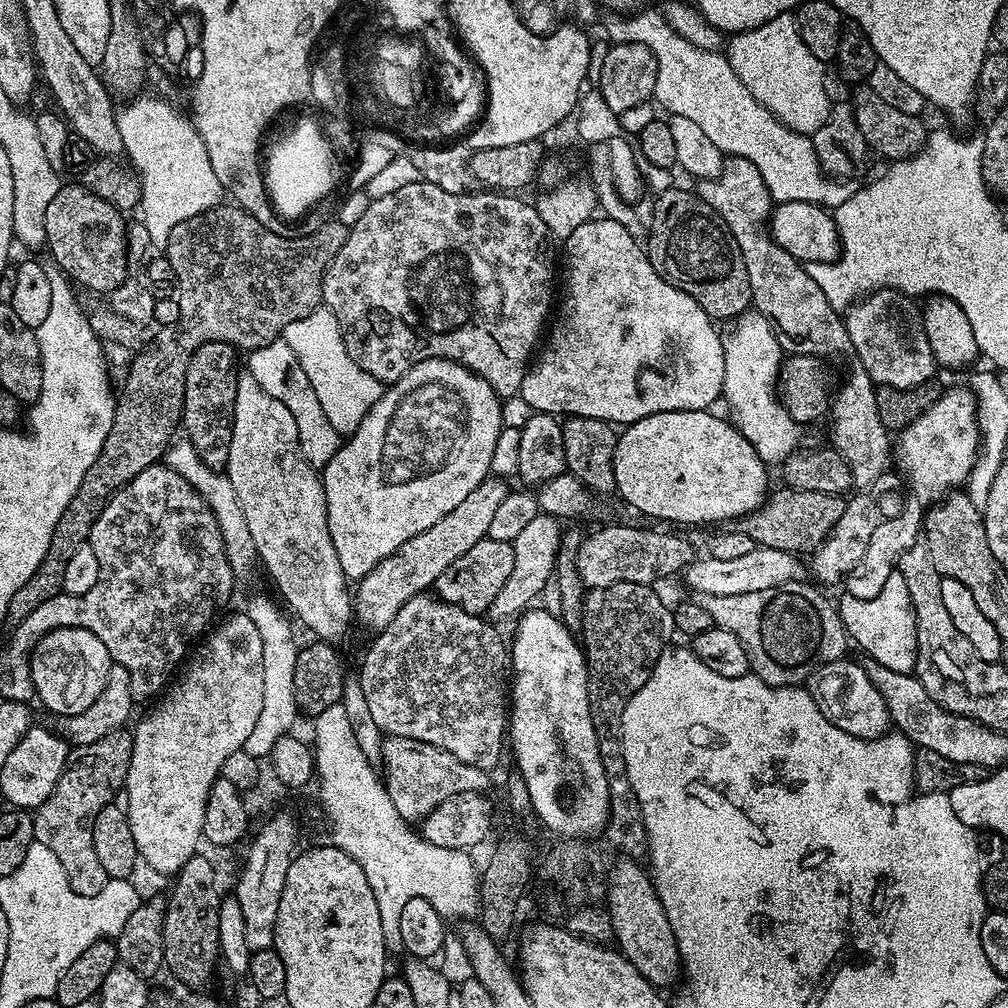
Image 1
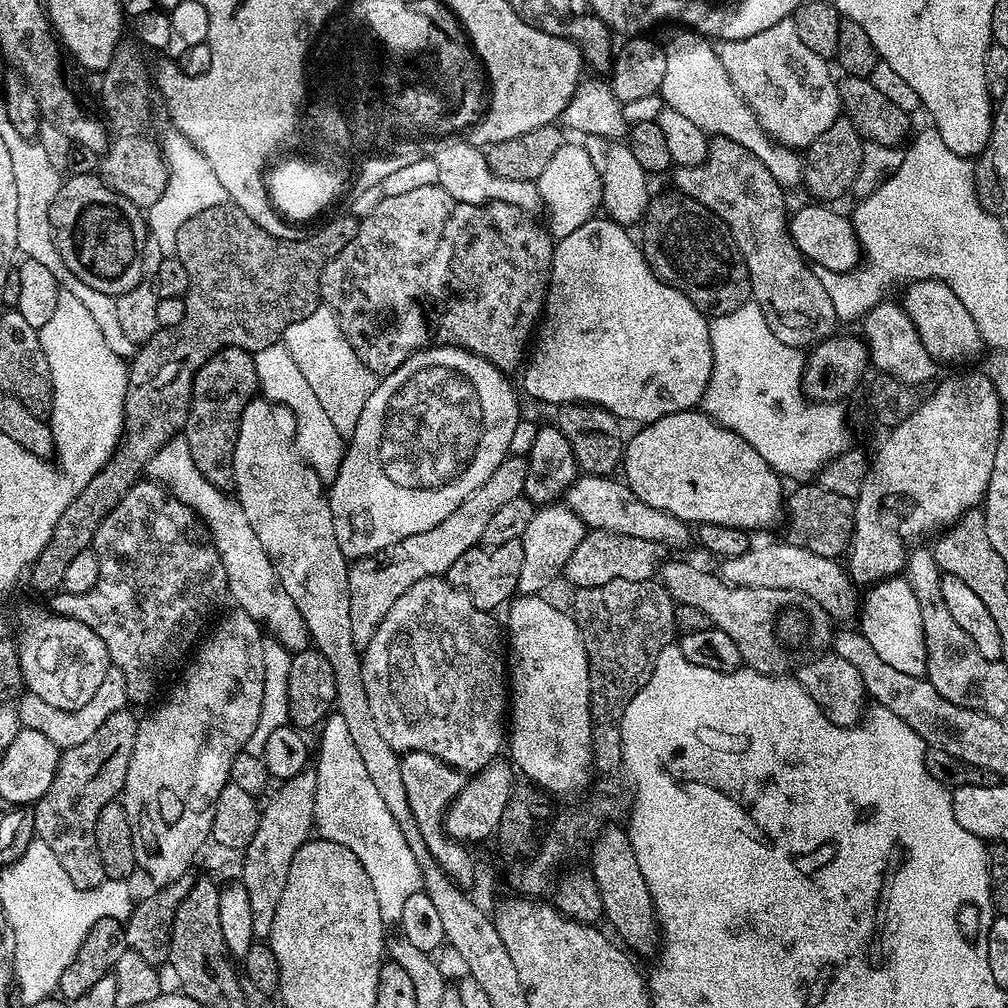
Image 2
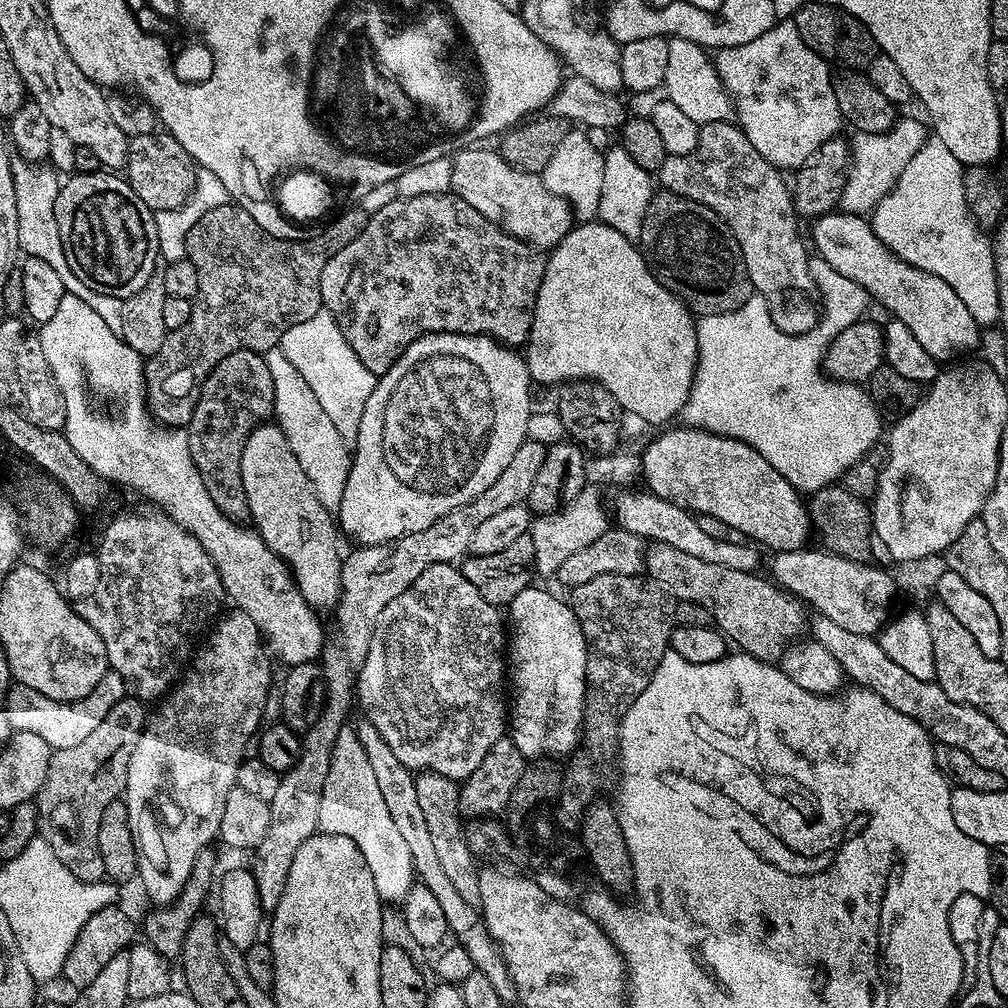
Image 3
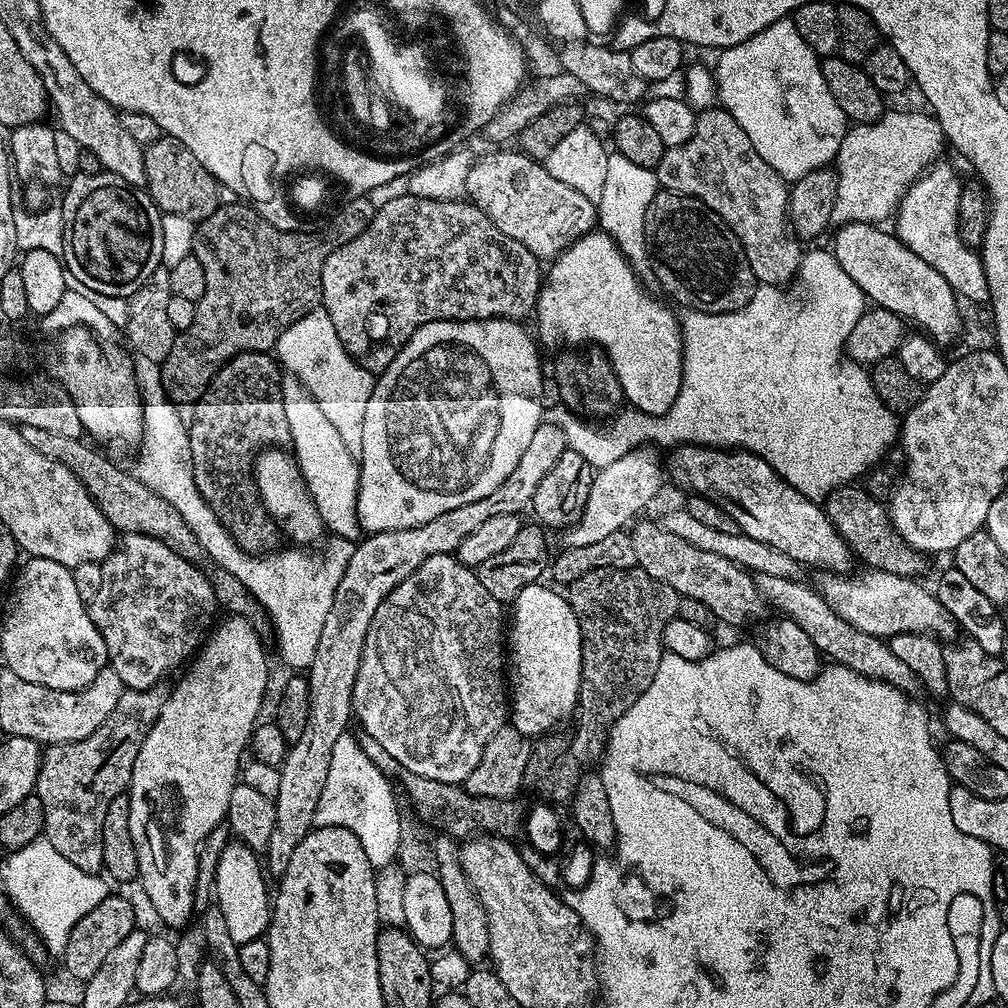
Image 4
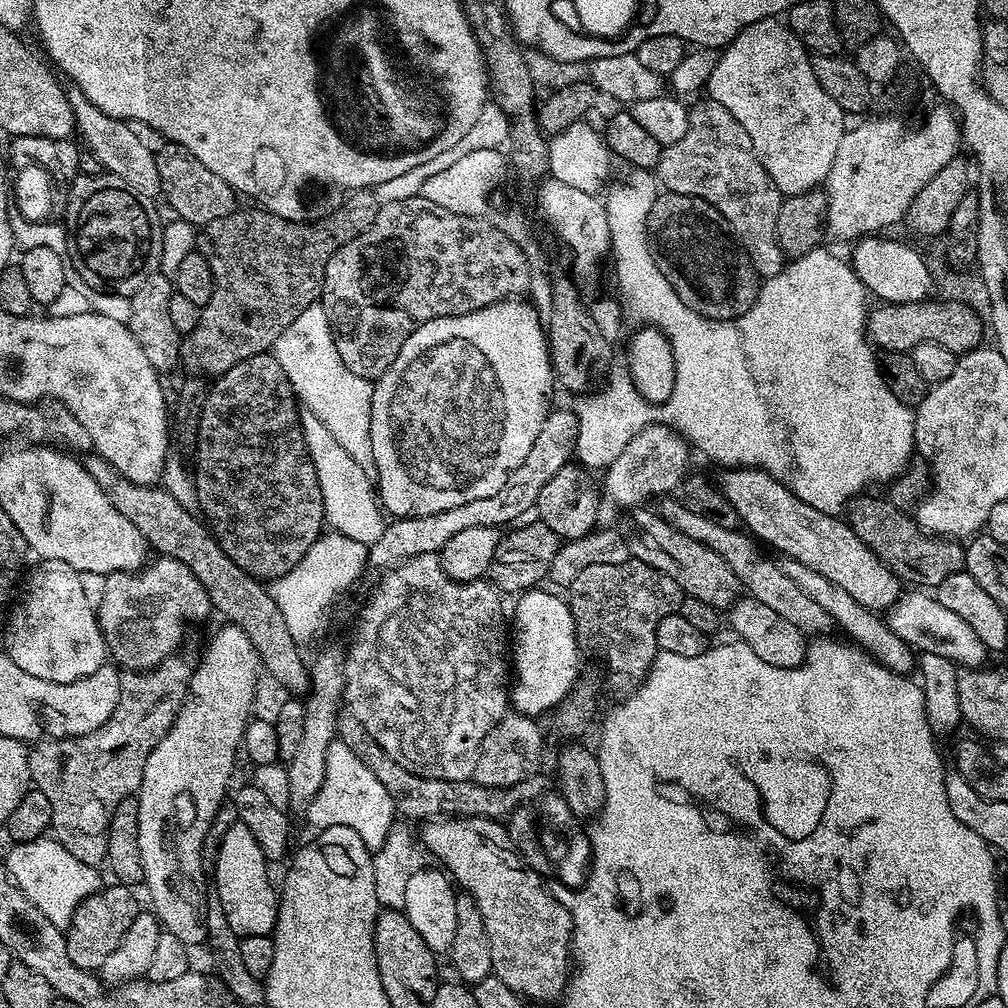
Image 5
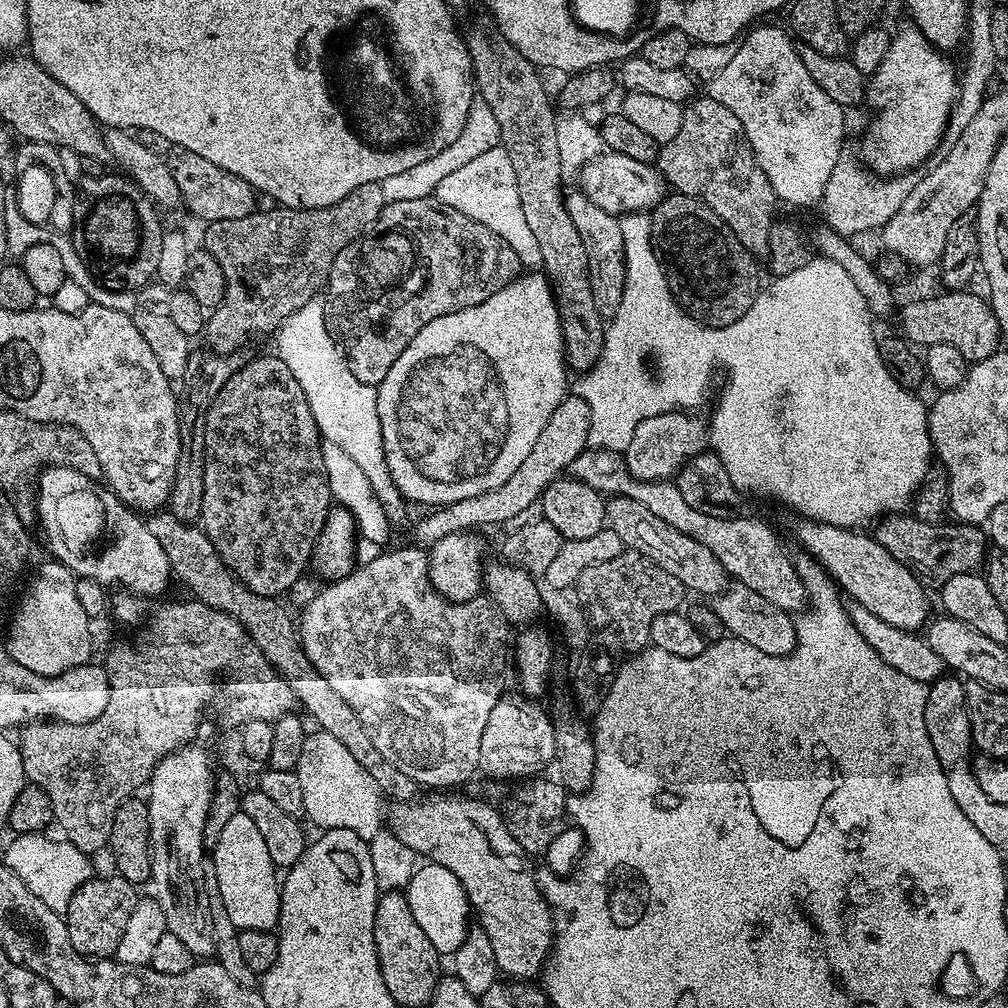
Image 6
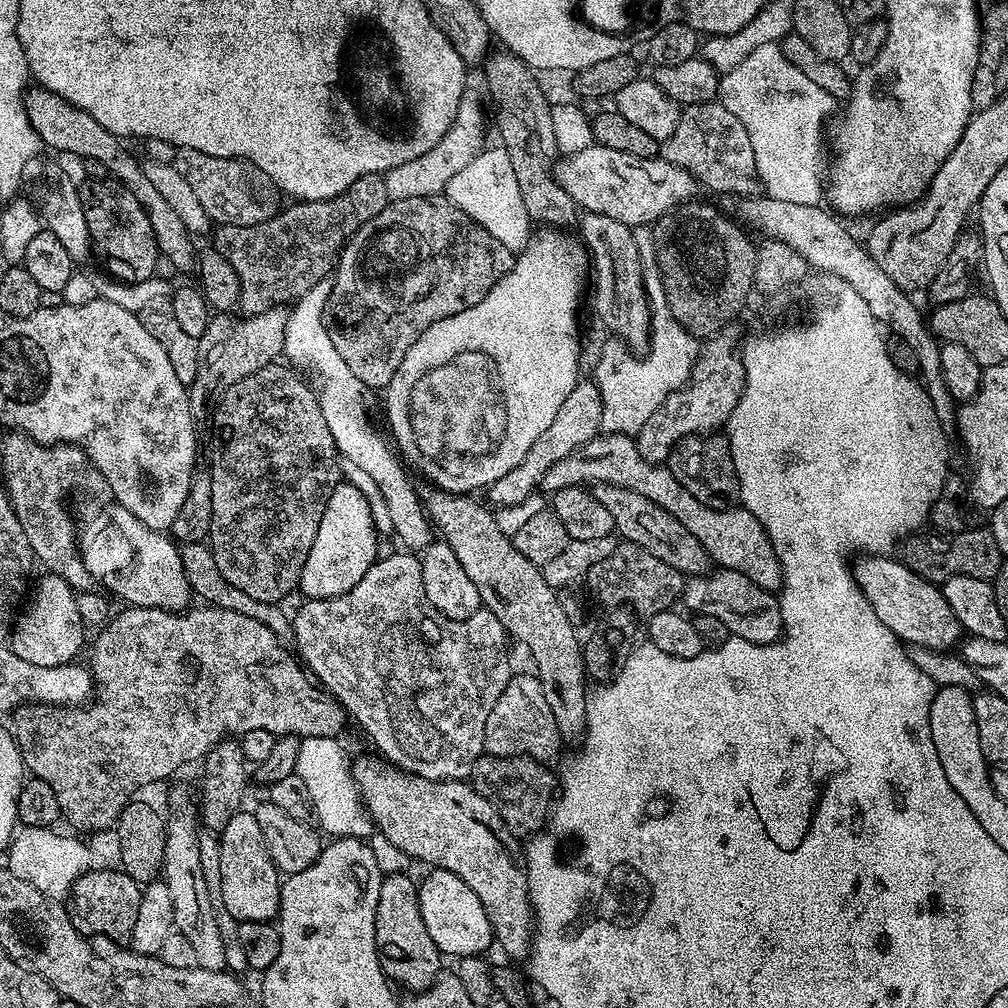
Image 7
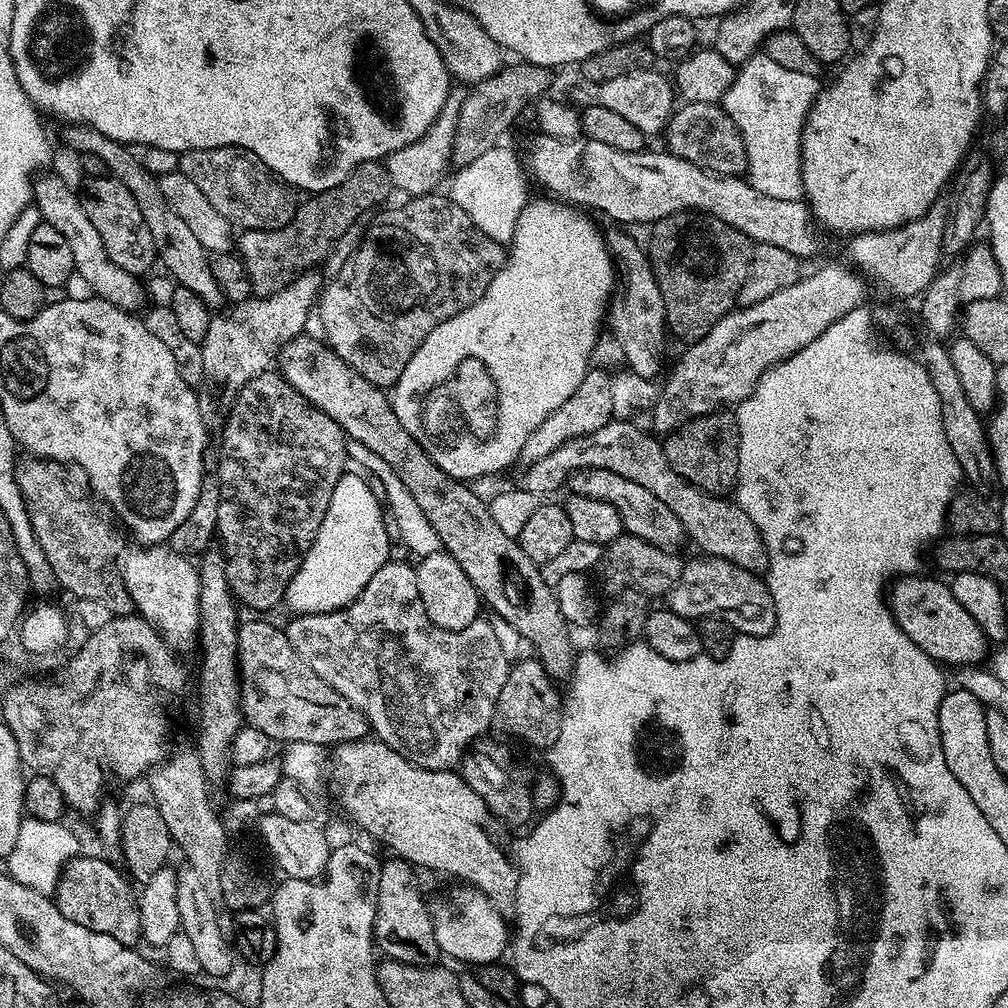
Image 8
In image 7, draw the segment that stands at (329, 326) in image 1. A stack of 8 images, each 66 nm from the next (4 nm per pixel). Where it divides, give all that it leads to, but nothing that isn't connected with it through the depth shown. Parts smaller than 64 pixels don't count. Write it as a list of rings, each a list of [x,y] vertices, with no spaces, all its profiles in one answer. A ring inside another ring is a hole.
[[[327,279],[315,284],[301,300],[296,301],[288,319],[283,355],[289,365],[300,370],[309,368],[321,376],[320,388],[318,384],[320,409],[322,418],[326,418],[326,426],[330,426],[330,438],[334,438],[337,453],[347,463],[366,470],[371,480],[380,485],[386,510],[390,510],[391,535],[397,536],[404,543],[401,545],[405,549],[423,550],[433,543],[434,532],[427,515],[422,511],[417,489],[408,485],[401,457],[394,456],[393,447],[390,444],[388,446],[368,425],[368,404],[364,401],[364,395],[369,395],[370,389],[358,382],[354,374],[350,374],[350,366],[342,362],[338,350],[334,350],[334,342],[330,342],[330,334],[324,325],[324,307],[331,293],[332,282],[331,279]]]

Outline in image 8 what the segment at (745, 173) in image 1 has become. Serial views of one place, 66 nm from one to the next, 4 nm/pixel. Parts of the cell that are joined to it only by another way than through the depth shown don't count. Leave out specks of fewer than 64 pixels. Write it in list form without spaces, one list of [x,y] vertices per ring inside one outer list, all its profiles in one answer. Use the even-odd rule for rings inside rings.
[[[681,103],[668,120],[667,136],[667,151],[674,153],[678,158],[686,158],[686,162],[694,162],[694,166],[703,168],[706,172],[715,172],[717,176],[743,177],[748,171],[742,134],[734,118],[730,118],[730,114],[726,114],[726,110],[720,104]]]

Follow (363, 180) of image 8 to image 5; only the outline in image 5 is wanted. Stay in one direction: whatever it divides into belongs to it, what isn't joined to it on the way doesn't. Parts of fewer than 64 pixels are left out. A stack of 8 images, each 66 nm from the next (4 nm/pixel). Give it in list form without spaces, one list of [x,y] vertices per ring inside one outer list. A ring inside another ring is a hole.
[[[357,188],[345,196],[348,197],[329,216],[324,216],[313,224],[283,220],[259,206],[240,206],[235,212],[222,218],[214,218],[214,222],[203,225],[198,248],[208,258],[212,293],[200,309],[198,326],[194,326],[194,330],[180,341],[179,363],[192,371],[189,373],[200,378],[215,378],[230,370],[230,366],[246,362],[246,358],[254,358],[275,349],[286,326],[290,326],[290,322],[294,322],[294,318],[298,318],[302,310],[320,300],[326,262],[330,262],[332,255],[342,246],[346,246],[346,242],[358,238],[358,234],[362,234],[372,225],[381,206],[371,188]]]

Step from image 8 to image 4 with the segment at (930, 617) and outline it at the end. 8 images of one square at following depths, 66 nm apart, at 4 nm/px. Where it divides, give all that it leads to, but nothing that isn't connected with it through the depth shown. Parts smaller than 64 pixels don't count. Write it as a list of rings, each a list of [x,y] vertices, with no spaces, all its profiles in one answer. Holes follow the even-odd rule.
[[[681,444],[675,449],[672,457],[667,457],[666,468],[670,480],[676,484],[689,484],[691,491],[697,496],[722,506],[734,522],[738,522],[740,530],[750,538],[758,538],[758,542],[766,542],[766,546],[774,546],[774,550],[782,550],[789,558],[794,558],[802,566],[810,564],[824,572],[848,574],[853,571],[854,555],[850,546],[838,534],[838,530],[817,501],[806,498],[794,486],[790,486],[762,457],[753,452],[743,450],[725,450],[722,448],[705,448],[698,444]]]

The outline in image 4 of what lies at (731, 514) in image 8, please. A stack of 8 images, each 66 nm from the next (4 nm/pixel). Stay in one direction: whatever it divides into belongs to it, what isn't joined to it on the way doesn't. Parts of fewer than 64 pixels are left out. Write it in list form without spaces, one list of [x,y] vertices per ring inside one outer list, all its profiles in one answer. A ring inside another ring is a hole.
[[[770,574],[757,575],[755,577],[756,588],[760,591],[760,596],[765,605],[777,608],[781,617],[790,619],[798,626],[802,626],[802,631],[814,642],[814,646],[829,661],[842,664],[854,670],[858,674],[877,680],[885,680],[886,683],[894,685],[905,694],[912,694],[918,688],[916,676],[894,654],[894,650],[881,637],[874,634],[866,634],[854,626],[850,626],[830,606],[821,598],[819,591],[815,587],[807,588],[800,580],[787,580],[786,578],[770,578]]]

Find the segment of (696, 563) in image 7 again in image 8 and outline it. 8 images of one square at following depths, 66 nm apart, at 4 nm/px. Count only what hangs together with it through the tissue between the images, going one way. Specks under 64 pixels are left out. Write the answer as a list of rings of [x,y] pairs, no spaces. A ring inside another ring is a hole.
[[[590,468],[569,476],[567,487],[571,495],[598,498],[598,502],[610,502],[610,506],[618,510],[618,518],[622,518],[622,526],[629,536],[637,536],[654,546],[669,550],[679,549],[679,544],[685,543],[686,533],[682,522],[678,522],[676,515],[670,511],[670,506],[666,506],[666,502],[661,502],[659,498],[654,498],[654,494],[638,486],[638,482],[630,482],[630,478],[622,478],[613,471]]]

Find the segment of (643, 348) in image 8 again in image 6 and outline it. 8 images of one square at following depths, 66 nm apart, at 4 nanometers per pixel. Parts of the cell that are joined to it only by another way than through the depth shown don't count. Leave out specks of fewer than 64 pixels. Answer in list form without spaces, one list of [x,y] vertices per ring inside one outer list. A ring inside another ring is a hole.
[[[579,190],[569,191],[564,197],[564,205],[570,214],[570,222],[574,222],[574,230],[578,230],[578,238],[582,238],[582,246],[586,246],[588,277],[596,304],[602,310],[615,309],[626,283],[620,221],[606,210],[594,206],[594,202],[590,202],[590,198]]]

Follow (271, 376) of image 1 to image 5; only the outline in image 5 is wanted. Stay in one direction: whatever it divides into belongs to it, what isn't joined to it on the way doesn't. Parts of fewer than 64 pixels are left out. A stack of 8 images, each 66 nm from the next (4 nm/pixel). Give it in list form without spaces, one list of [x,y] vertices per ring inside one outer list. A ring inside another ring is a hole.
[[[307,410],[301,411],[300,425],[308,447],[308,456],[314,464],[314,474],[318,476],[318,486],[322,490],[322,506],[327,527],[333,532],[342,533],[346,538],[354,538],[354,542],[362,542],[369,546],[378,542],[386,527],[386,516],[378,503],[378,492],[374,487],[373,477],[364,472],[362,466],[358,466],[358,462],[354,462],[354,458],[350,458],[350,454],[342,450],[342,446],[338,446],[334,434],[330,434],[330,430],[326,430],[326,426],[322,426],[322,422],[314,418],[314,414]]]

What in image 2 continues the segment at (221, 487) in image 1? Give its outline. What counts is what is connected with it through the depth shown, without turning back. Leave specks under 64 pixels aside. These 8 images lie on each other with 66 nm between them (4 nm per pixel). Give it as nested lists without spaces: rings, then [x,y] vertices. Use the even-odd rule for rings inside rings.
[[[177,438],[166,442],[166,446],[162,446],[152,456],[147,471],[151,479],[167,486],[174,498],[190,506],[190,510],[194,510],[204,521],[218,550],[218,558],[222,558],[222,566],[226,566],[228,596],[236,599],[235,607],[253,616],[283,648],[303,650],[309,647],[306,622],[302,622],[302,614],[298,614],[294,598],[290,598],[290,594],[286,594],[281,586],[266,550],[262,550],[262,542],[258,542],[258,534],[254,534],[250,522],[246,522],[242,506],[236,501],[235,495],[202,478],[202,470],[194,466],[194,458],[190,458],[190,446],[185,440]]]

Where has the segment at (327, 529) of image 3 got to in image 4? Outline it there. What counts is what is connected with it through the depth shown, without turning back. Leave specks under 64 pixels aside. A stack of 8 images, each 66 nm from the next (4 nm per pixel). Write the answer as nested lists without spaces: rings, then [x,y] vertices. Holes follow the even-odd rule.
[[[280,446],[258,452],[256,462],[252,465],[252,478],[256,481],[260,501],[264,503],[268,515],[272,517],[279,531],[285,532],[296,543],[293,545],[312,546],[308,544],[314,543],[320,535],[325,535],[326,529],[318,514],[318,506],[314,506],[310,498],[306,482],[302,478],[299,466],[296,465],[295,455]]]

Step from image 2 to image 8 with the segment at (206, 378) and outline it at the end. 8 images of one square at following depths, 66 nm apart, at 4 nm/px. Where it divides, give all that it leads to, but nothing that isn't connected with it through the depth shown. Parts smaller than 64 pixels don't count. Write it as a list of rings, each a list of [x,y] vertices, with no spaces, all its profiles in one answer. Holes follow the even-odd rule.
[[[279,371],[263,372],[258,374],[231,401],[226,412],[226,419],[222,424],[220,439],[220,469],[214,472],[220,482],[220,501],[218,502],[218,522],[216,523],[215,535],[218,537],[219,547],[224,553],[226,562],[226,578],[232,587],[232,595],[241,605],[253,608],[253,613],[268,614],[271,608],[281,607],[286,590],[302,562],[306,558],[306,550],[310,550],[312,539],[318,534],[318,526],[322,526],[322,518],[326,518],[326,506],[330,506],[330,494],[334,494],[334,486],[338,486],[338,478],[346,471],[348,449],[346,447],[346,435],[337,424],[322,410],[318,410],[310,404],[290,382],[284,379]]]

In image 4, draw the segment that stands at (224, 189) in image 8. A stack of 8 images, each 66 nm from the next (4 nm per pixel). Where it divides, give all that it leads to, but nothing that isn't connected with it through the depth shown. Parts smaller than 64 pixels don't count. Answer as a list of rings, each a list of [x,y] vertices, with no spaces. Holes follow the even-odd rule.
[[[161,135],[158,142],[144,148],[146,166],[146,191],[161,213],[185,216],[194,222],[206,219],[218,206],[216,180],[173,136]]]

